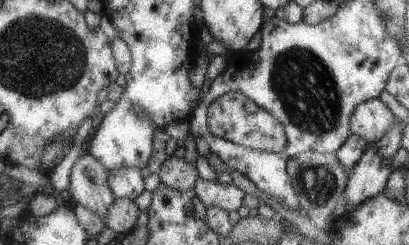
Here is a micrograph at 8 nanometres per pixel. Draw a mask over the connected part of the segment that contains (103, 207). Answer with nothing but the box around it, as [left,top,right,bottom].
[68,153,117,224]

